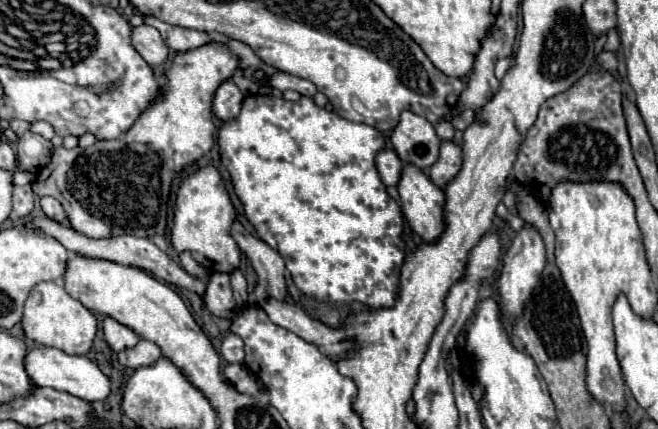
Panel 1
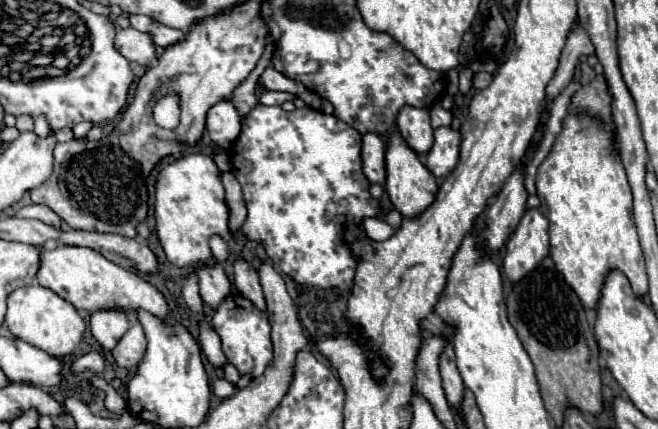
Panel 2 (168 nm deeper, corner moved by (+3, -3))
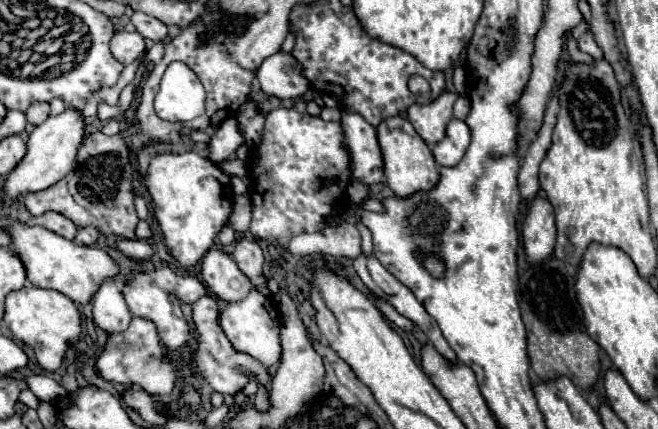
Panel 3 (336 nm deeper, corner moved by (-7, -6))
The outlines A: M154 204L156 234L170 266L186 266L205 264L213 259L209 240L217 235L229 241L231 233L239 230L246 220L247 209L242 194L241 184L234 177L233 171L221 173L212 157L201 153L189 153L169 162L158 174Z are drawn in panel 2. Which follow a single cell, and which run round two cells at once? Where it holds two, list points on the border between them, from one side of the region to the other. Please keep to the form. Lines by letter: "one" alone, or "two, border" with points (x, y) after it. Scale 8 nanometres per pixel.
A: two, border (221, 173), (220, 178), (224, 190), (224, 201), (228, 209), (227, 225), (232, 231)

